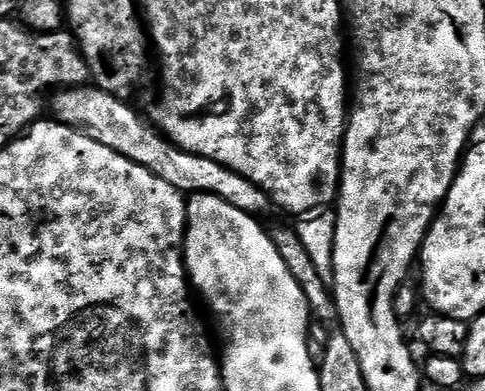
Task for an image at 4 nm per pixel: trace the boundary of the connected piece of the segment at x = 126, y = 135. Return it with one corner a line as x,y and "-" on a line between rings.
96,86
62,88
52,93
51,104
52,100
51,116
58,124
65,124
68,128
79,130
95,138
95,142
115,150
115,154
123,154
123,158
131,158
131,162
151,170
151,174
163,178
163,182
171,182
175,190
186,194
218,196
223,198
223,202
234,204
239,210
250,214
270,211
268,194
259,190
255,182
243,178
243,174
235,174
235,170
227,170
227,166
221,166
211,158
203,158
199,154
193,154
173,144
164,132
154,127
150,121
149,125
132,108
134,106
132,103
115,98

